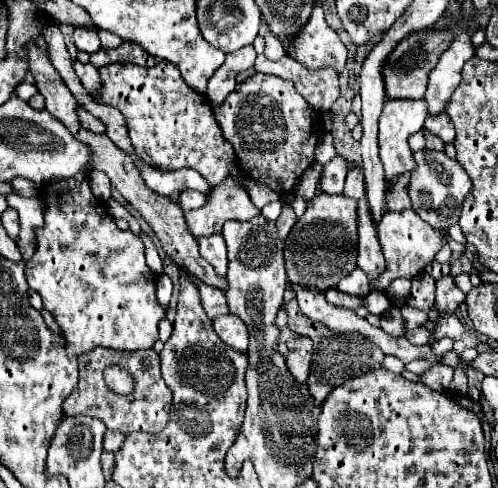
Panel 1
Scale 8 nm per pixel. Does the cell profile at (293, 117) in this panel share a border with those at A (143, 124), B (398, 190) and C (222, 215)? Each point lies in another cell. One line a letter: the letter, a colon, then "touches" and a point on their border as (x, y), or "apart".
A: touches (224, 136)
B: apart
C: touches (240, 171)

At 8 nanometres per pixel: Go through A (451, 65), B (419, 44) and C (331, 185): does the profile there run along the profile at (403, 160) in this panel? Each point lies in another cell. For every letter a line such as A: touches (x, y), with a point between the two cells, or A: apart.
A: touches (427, 106)
B: touches (405, 98)
C: apart

